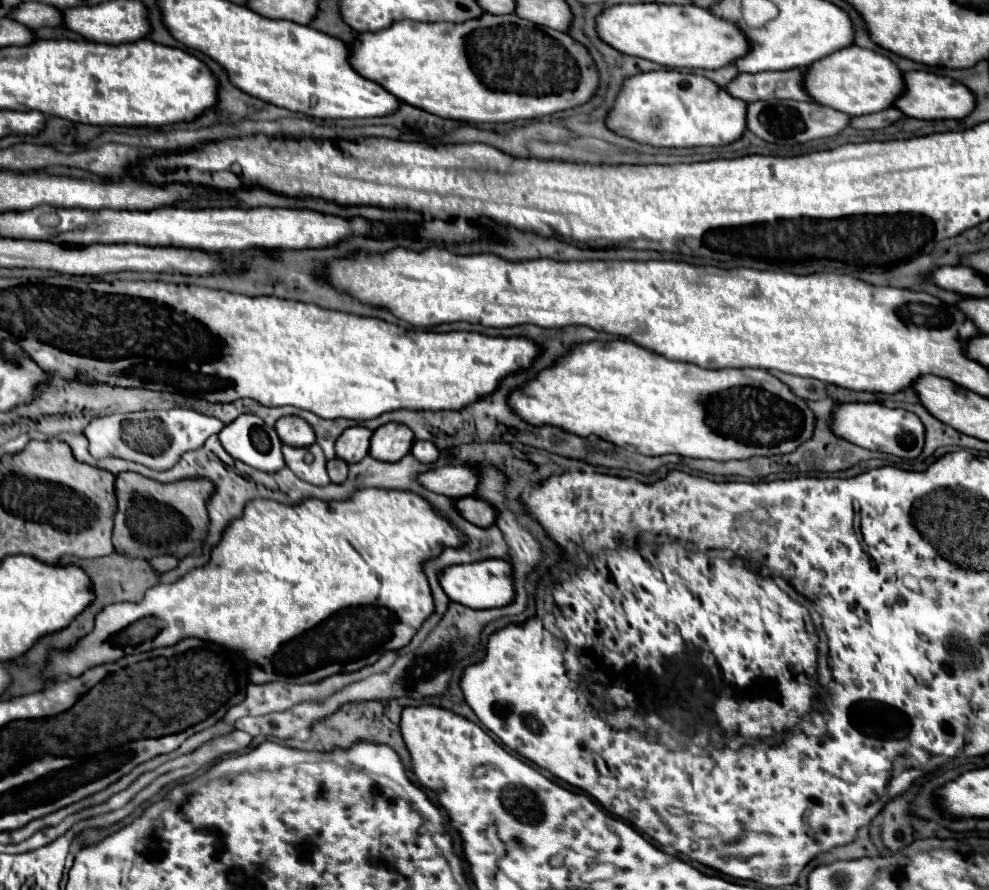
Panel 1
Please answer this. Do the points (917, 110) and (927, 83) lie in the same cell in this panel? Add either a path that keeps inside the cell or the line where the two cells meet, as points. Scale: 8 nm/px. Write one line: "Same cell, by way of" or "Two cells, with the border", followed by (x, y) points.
Same cell, by way of (928, 98)

